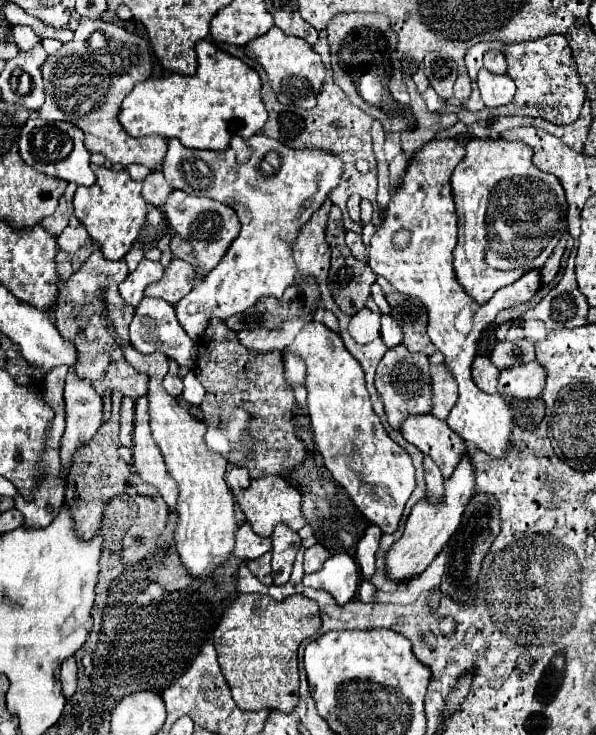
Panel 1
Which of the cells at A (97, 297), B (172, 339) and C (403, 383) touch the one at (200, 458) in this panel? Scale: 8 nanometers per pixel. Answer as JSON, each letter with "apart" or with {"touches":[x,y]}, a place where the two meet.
{"A":{"touches":[133,366]},"B":{"touches":[148,353]},"C":"apart"}

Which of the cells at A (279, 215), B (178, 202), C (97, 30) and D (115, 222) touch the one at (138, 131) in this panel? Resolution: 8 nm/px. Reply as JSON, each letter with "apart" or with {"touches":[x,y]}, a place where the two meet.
{"A":{"touches":[199,149]},"B":"apart","C":{"touches":[121,124]},"D":"apart"}

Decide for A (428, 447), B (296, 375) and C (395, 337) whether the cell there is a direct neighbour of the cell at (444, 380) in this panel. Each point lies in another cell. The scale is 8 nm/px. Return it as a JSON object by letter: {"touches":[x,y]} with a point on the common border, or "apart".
{"A":{"touches":[438,417]},"B":"apart","C":"apart"}

